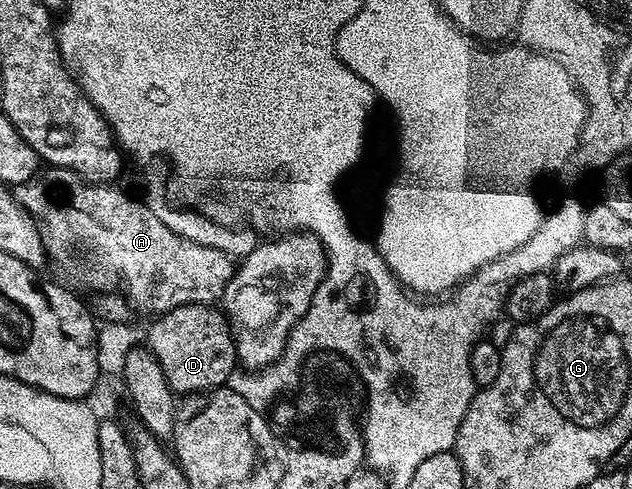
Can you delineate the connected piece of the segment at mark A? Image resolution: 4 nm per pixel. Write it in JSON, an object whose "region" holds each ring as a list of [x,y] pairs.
{"region":[[[46,165],[33,175],[30,182],[20,187],[19,201],[32,214],[41,230],[48,261],[51,266],[53,262],[57,269],[56,277],[78,291],[105,292],[110,289],[109,282],[121,282],[120,289],[130,307],[137,309],[138,306],[146,310],[149,316],[165,314],[180,306],[216,303],[233,278],[234,259],[216,248],[204,247],[203,244],[176,235],[145,206],[140,197],[132,198],[115,187],[113,184],[86,182],[73,170],[50,165]]]}

